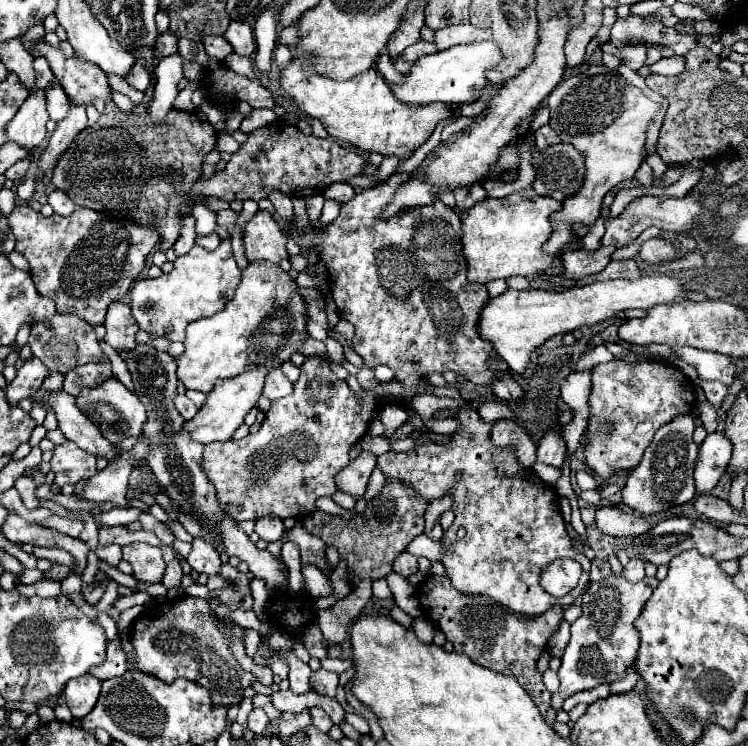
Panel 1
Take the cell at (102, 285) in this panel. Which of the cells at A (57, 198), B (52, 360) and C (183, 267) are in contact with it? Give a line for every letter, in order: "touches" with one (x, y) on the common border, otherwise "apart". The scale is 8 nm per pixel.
A: touches (65, 215)
B: touches (77, 316)
C: touches (131, 288)

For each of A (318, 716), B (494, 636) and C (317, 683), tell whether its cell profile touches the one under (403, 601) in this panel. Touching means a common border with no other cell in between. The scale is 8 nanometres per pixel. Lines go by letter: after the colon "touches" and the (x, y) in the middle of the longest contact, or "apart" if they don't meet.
A: apart
B: touches (419, 601)
C: apart

